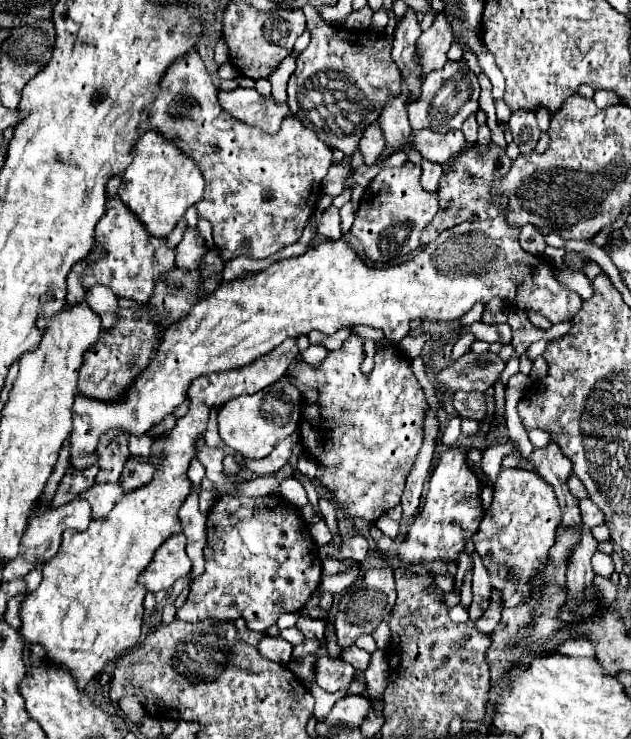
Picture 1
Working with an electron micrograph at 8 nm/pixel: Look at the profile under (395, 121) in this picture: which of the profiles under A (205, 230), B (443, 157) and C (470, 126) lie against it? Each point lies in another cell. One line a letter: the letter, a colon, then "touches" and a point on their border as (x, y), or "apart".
A: apart
B: touches (415, 147)
C: apart

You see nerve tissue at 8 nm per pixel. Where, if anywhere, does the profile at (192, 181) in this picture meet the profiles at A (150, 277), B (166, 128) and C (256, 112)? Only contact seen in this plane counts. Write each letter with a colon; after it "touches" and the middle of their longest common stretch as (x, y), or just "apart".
A: touches (138, 220)
B: touches (185, 156)
C: apart

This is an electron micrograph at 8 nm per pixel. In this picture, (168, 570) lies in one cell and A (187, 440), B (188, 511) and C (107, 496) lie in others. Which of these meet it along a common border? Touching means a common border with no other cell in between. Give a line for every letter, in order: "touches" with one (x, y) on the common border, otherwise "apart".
A: touches (151, 561)
B: touches (186, 552)
C: apart

